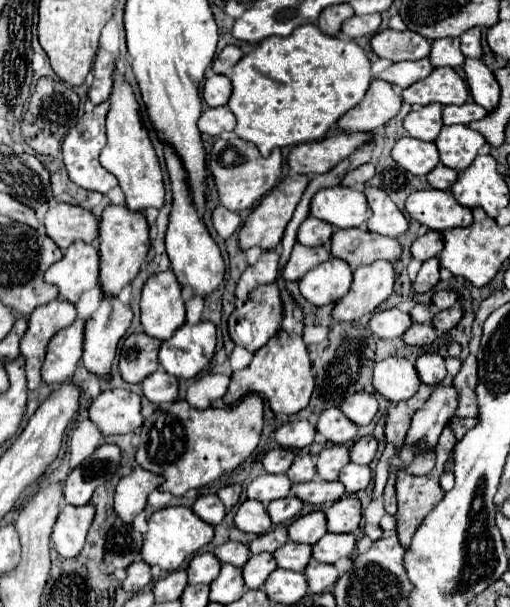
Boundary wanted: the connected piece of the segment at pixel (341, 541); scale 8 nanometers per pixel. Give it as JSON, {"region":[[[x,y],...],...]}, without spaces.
{"region":[[[326,533],[312,547],[312,557],[318,559],[320,563],[336,563],[342,557],[350,557],[354,549],[356,549],[356,535],[354,533],[346,533],[346,535]]]}

